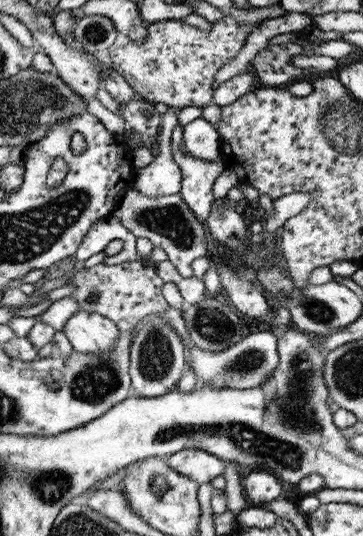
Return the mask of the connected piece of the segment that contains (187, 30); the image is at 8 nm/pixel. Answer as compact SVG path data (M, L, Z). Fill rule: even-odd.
M228 16L219 23L210 24L207 31L179 20L162 20L147 24L147 35L141 39L143 43L129 40L121 47L107 50L103 56L121 72L138 99L179 110L187 105L207 106L212 103L213 76L223 63L237 54L253 27L257 24L237 26Z

